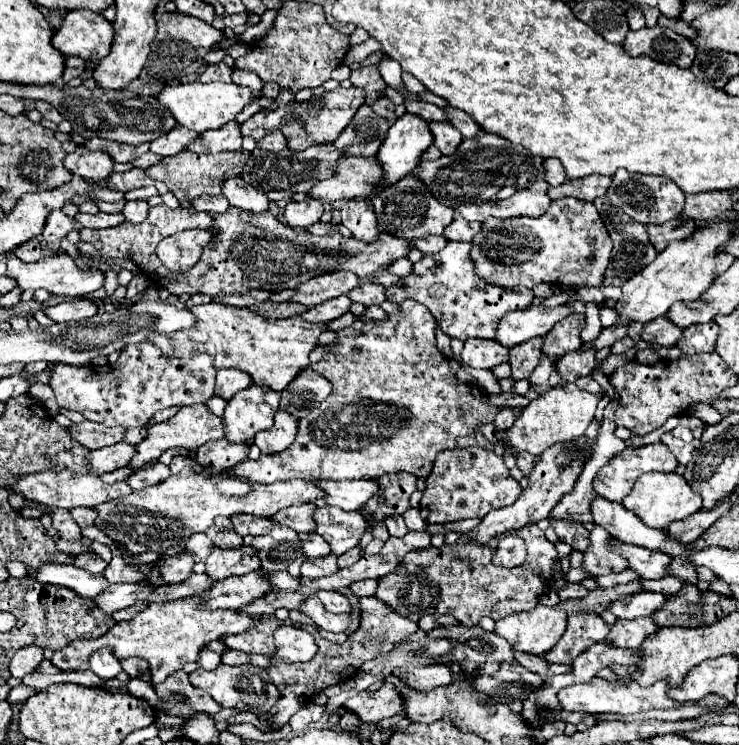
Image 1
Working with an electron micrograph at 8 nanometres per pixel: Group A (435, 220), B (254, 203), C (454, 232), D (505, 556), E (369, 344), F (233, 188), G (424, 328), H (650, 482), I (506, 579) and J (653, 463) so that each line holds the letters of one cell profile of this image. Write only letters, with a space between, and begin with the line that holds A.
A
B F
C
D
E G
H
I
J

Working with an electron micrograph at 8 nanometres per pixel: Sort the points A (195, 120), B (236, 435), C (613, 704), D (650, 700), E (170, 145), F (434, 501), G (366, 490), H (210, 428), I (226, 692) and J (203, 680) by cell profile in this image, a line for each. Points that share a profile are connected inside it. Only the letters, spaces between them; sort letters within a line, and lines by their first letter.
A
B
C D
E
F
G
H
I J

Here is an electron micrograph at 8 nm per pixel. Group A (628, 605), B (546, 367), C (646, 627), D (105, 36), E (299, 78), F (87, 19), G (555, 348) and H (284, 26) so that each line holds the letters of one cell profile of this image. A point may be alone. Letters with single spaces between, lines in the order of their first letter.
A
B
C
D F
E H
G

